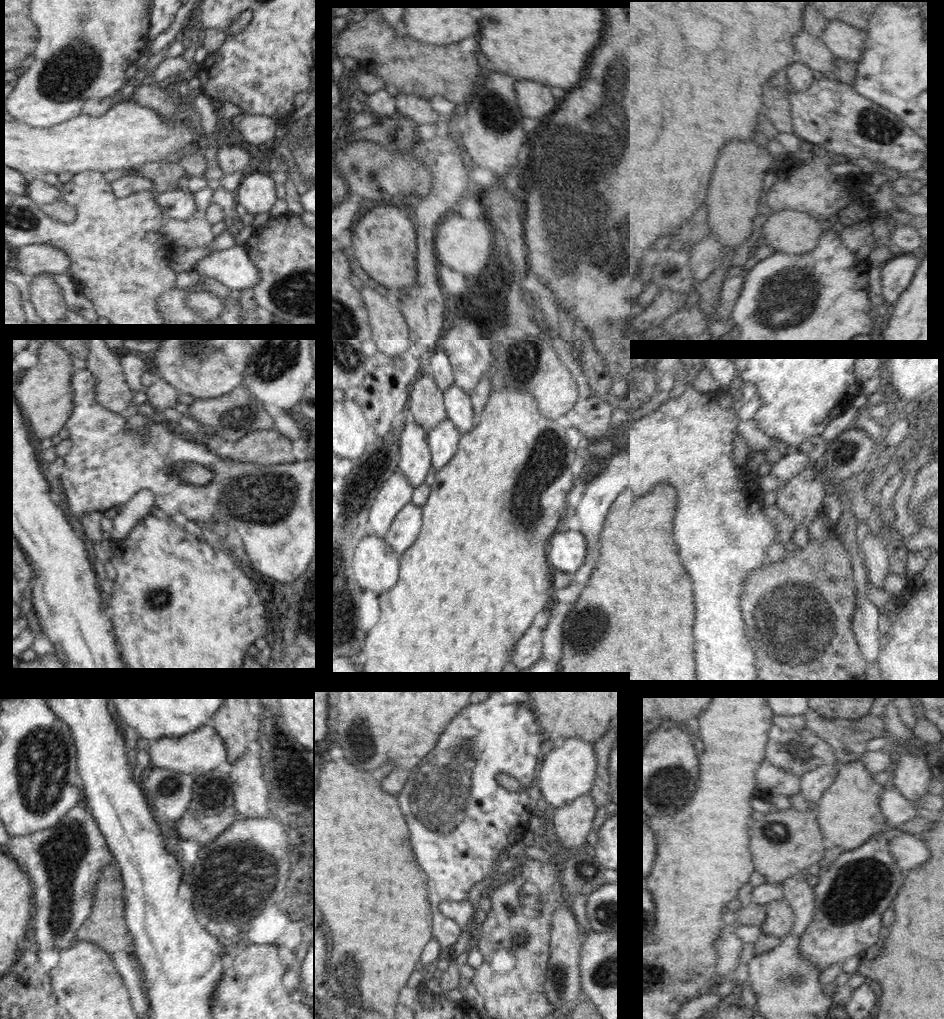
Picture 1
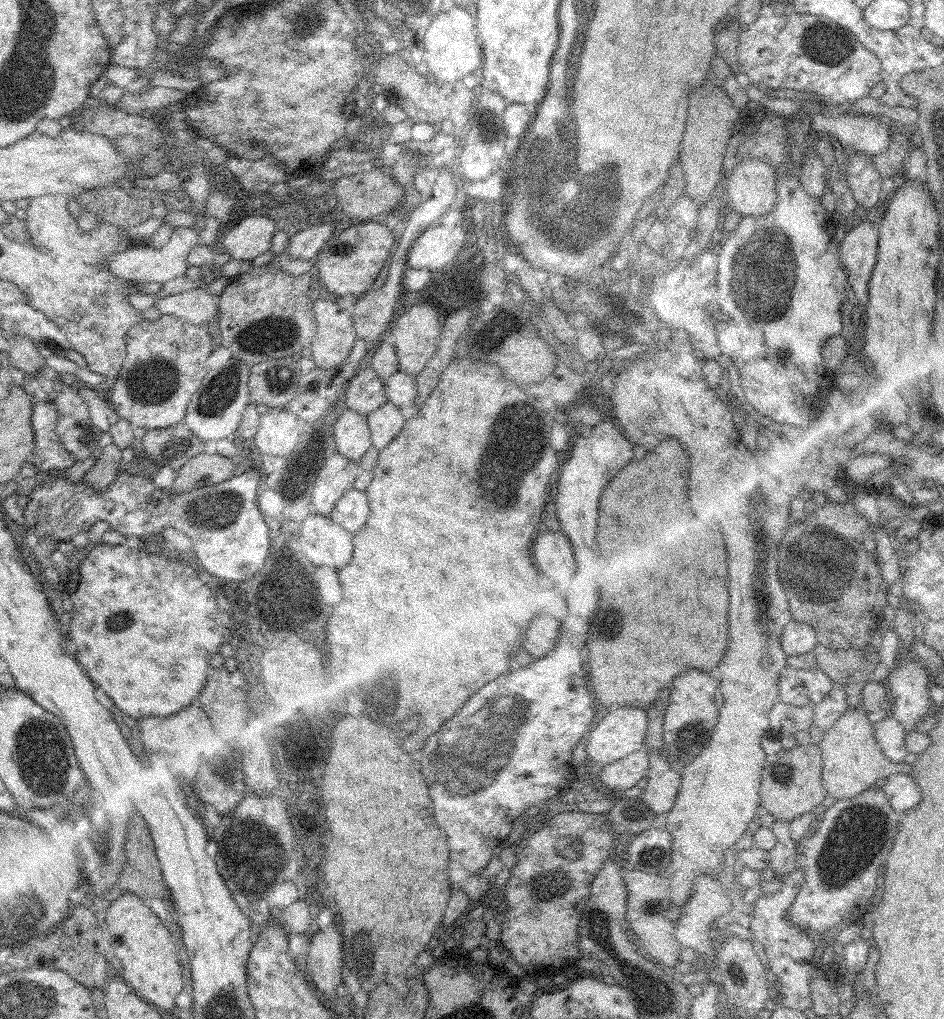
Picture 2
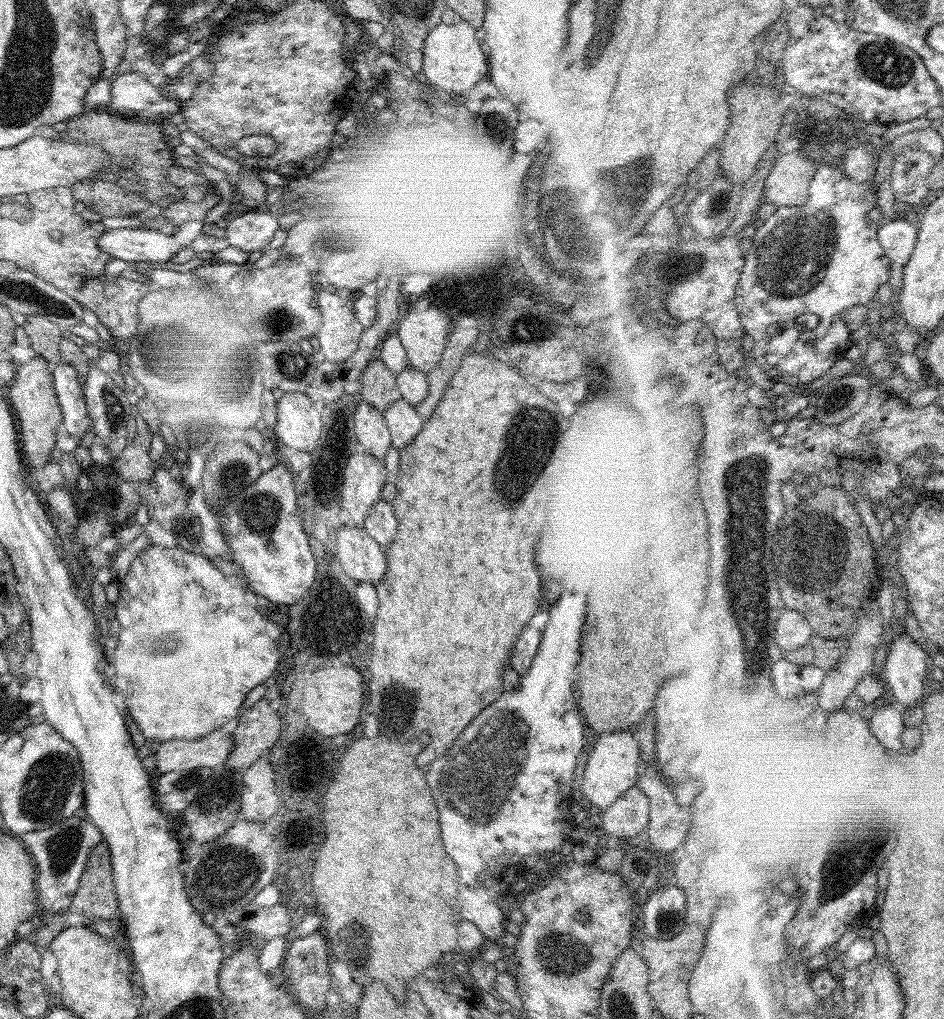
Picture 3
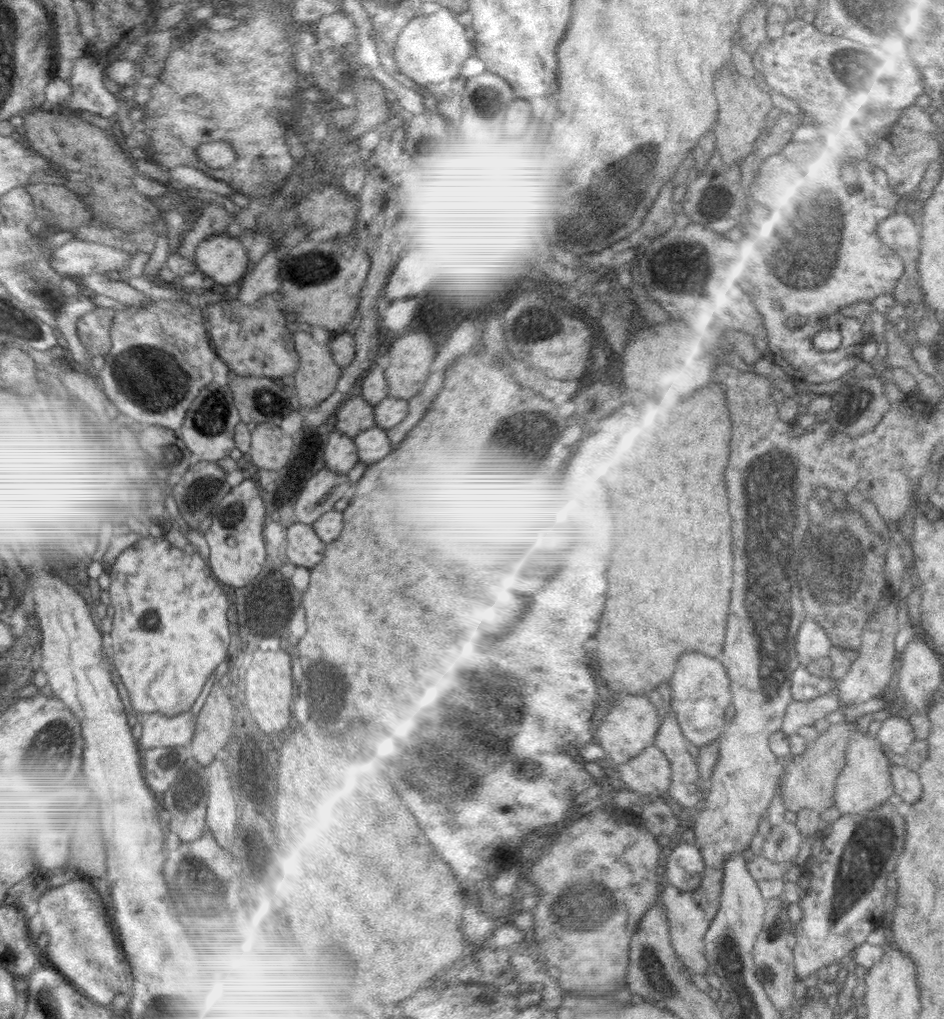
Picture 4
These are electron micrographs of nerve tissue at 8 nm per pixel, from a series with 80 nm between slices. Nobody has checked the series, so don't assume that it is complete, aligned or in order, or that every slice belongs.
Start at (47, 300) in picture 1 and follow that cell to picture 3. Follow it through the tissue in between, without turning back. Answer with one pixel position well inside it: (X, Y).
(44, 332)

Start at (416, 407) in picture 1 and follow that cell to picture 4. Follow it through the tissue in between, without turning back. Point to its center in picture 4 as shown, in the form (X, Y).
(354, 417)

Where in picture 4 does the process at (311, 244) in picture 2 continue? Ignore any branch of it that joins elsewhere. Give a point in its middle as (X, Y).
(265, 280)

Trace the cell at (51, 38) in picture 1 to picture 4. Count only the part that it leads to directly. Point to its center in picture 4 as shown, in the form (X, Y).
(4, 48)

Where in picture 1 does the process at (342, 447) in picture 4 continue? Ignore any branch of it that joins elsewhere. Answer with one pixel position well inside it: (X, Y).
(415, 457)

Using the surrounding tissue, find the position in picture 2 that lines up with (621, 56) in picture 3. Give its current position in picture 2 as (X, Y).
(597, 49)

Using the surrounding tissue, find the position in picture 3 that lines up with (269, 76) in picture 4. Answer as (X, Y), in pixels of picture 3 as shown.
(316, 72)

